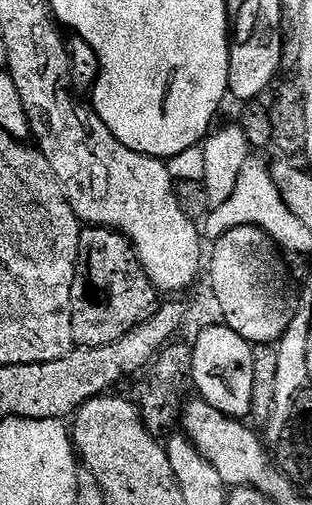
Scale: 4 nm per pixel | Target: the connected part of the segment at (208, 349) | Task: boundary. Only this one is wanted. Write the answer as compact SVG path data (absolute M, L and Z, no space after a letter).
M211 325L195 337L192 384L197 385L200 400L206 401L223 415L245 419L253 412L253 351L254 346L243 340L228 325Z

